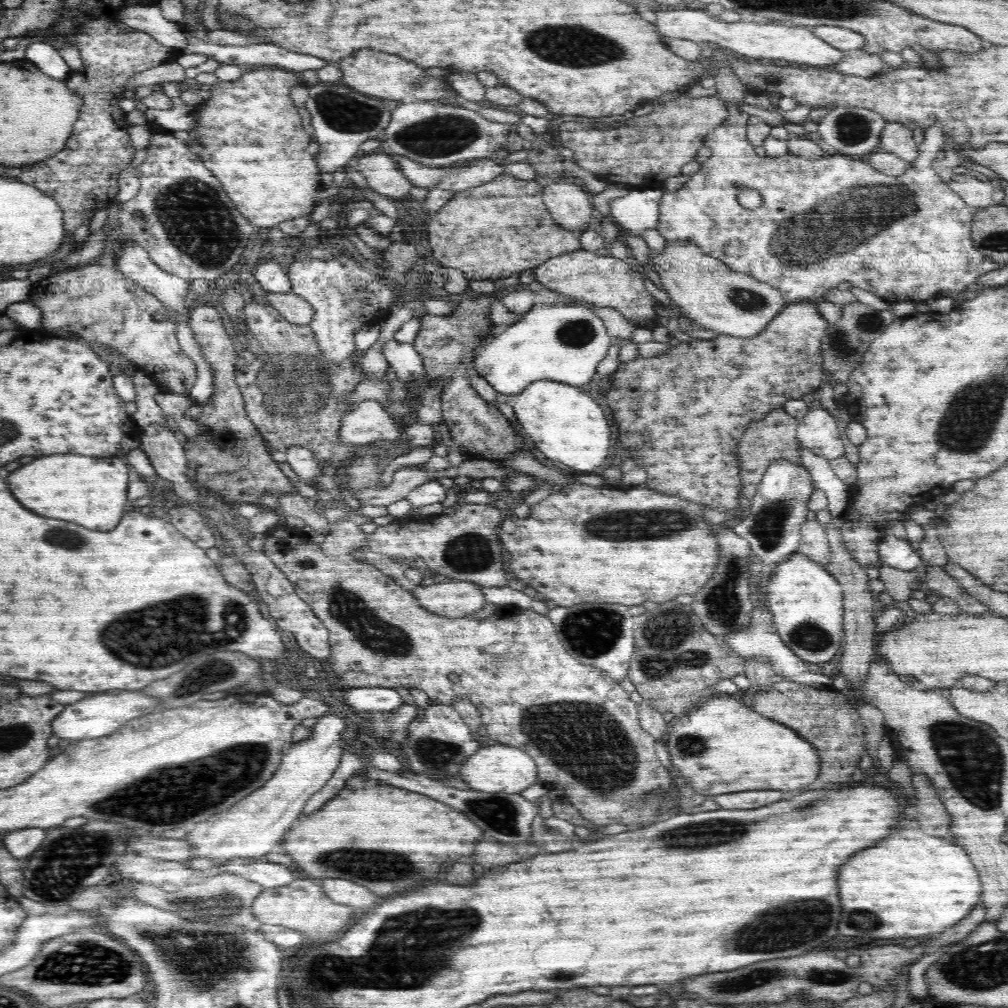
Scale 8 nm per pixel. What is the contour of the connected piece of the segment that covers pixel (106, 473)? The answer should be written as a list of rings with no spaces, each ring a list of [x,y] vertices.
[[[56,454],[42,456],[8,476],[8,486],[12,494],[28,510],[76,522],[86,528],[109,531],[118,526],[124,507],[127,505],[126,491],[130,482],[128,464],[125,457],[96,458],[79,454]]]

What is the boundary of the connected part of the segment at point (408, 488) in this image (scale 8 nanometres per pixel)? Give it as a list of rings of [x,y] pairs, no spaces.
[[[433,455],[423,465],[417,467],[400,467],[393,473],[393,480],[386,488],[364,488],[356,494],[362,506],[388,507],[394,502],[403,500],[416,486],[434,481],[436,470],[450,467],[447,457]]]

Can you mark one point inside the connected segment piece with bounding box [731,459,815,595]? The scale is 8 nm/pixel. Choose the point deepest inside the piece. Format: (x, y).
(772, 526)

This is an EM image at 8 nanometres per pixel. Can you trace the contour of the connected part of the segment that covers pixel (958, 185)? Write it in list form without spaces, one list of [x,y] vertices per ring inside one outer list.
[[[970,174],[953,175],[952,180],[948,182],[948,186],[962,197],[962,200],[966,202],[972,211],[994,204],[992,200],[994,188],[988,181],[980,181]]]

